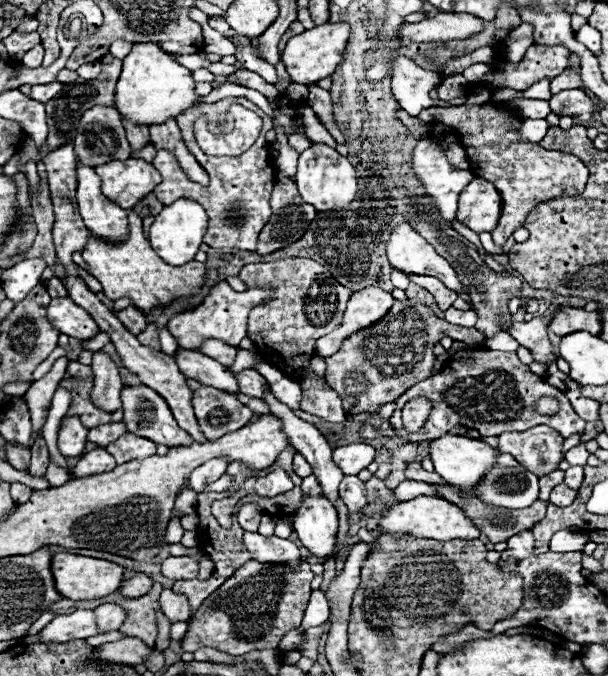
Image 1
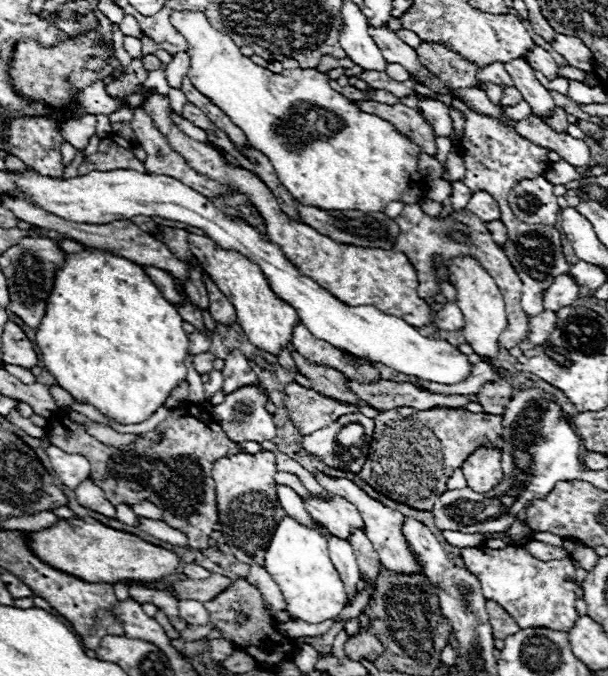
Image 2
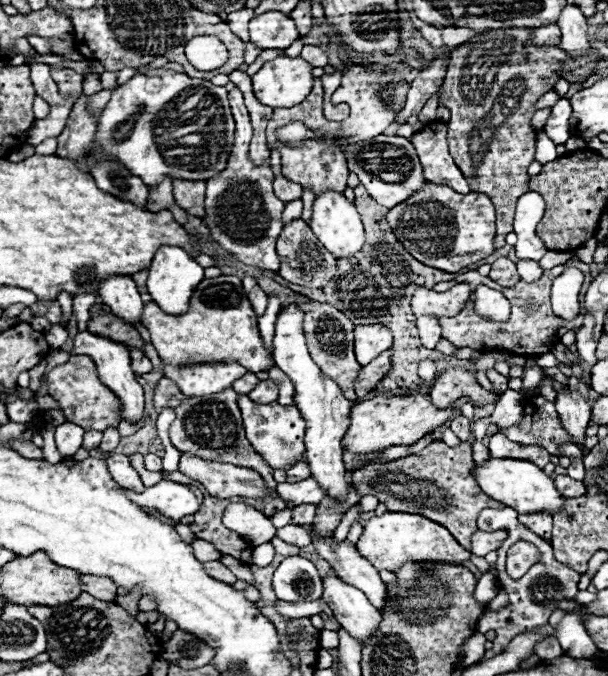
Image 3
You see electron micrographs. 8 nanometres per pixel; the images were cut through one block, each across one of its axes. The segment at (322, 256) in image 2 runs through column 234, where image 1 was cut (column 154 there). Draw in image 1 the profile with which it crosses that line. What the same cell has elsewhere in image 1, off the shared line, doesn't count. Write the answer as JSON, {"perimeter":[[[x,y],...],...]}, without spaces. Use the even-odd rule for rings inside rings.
{"perimeter":[[[130,158],[130,160],[124,160],[124,162],[116,160],[116,162],[108,162],[108,164],[98,166],[94,169],[98,176],[102,178],[102,194],[110,202],[118,204],[124,210],[134,208],[146,194],[150,194],[162,182],[158,170],[152,164],[148,164],[148,162],[140,160],[140,158]]]}

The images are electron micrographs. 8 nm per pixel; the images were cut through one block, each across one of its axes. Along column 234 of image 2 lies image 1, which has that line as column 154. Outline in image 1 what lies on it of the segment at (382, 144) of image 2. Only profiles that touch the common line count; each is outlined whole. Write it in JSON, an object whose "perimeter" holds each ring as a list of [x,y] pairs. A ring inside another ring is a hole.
{"perimeter":[[[134,44],[132,52],[122,60],[122,74],[116,84],[114,92],[114,106],[118,112],[134,124],[162,124],[170,118],[178,118],[182,112],[202,104],[202,96],[194,92],[196,82],[192,72],[180,64],[176,64],[160,46],[148,44]]]}

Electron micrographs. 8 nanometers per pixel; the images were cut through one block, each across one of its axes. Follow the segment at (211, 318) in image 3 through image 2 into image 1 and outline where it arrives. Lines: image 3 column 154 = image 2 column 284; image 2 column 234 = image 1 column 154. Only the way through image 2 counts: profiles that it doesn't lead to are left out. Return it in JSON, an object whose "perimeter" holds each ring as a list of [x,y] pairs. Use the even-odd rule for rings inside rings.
{"perimeter":[[[130,210],[128,220],[130,220],[130,236],[126,242],[106,244],[96,236],[90,236],[86,250],[82,254],[86,264],[90,266],[90,274],[102,284],[102,292],[110,300],[130,298],[134,302],[134,308],[138,308],[146,316],[152,314],[156,306],[170,306],[178,300],[194,298],[206,282],[206,264],[194,260],[184,266],[168,266],[144,238],[140,216],[134,210]]]}

